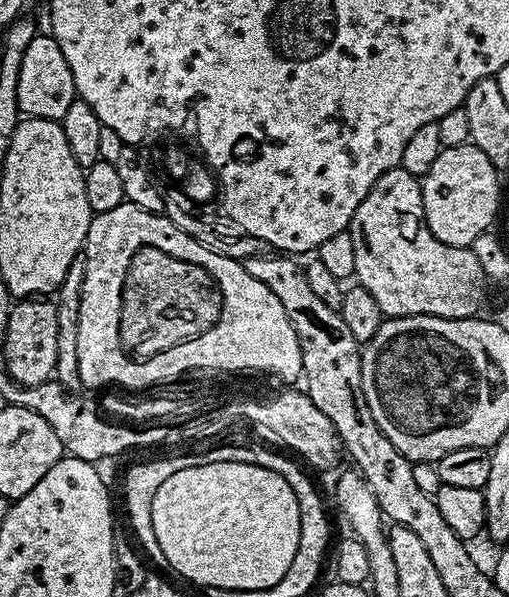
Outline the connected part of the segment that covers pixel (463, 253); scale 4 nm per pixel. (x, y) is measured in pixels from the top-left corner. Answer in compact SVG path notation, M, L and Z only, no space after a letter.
M396 166L388 169L368 189L368 197L360 201L356 213L349 225L352 246L356 248L357 286L368 289L372 297L376 297L376 305L380 305L383 316L399 319L409 315L431 315L441 319L469 319L477 316L486 299L488 280L476 253L470 247L453 247L444 245L428 229L424 217L424 197L419 176L408 173L408 169Z

